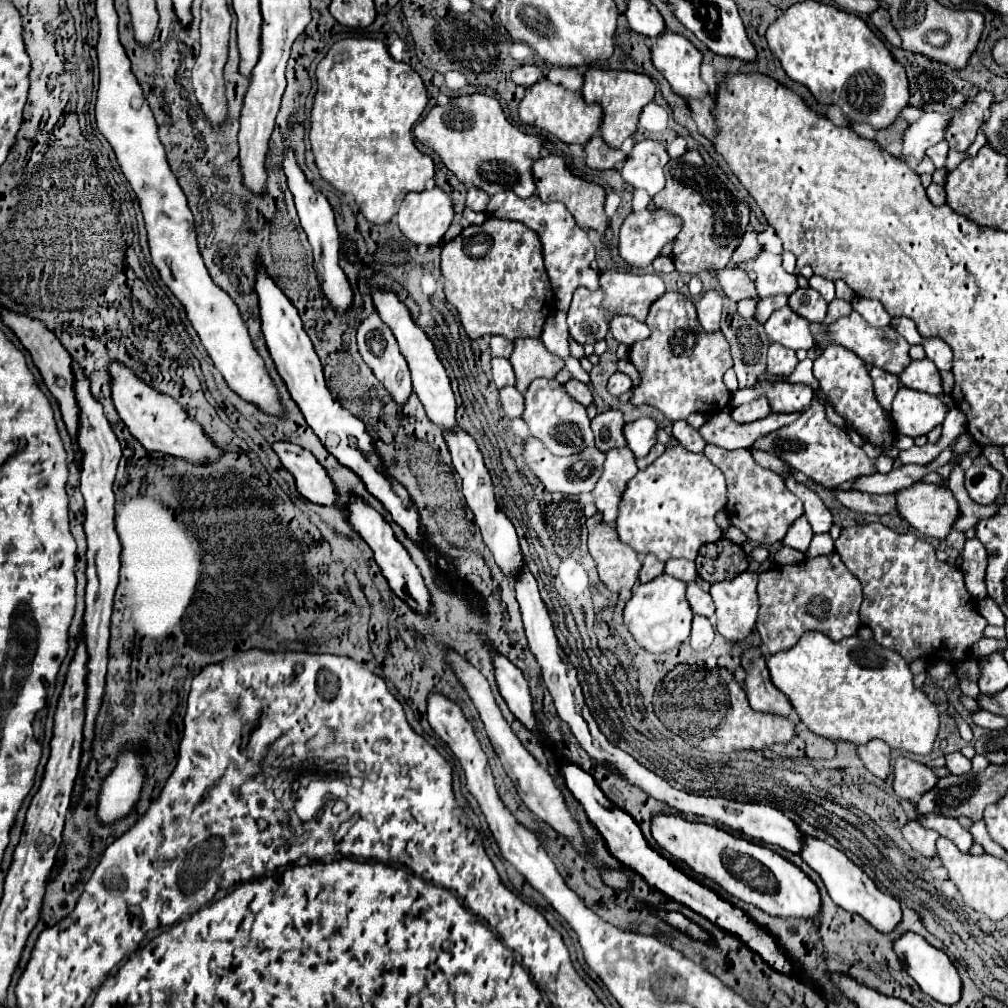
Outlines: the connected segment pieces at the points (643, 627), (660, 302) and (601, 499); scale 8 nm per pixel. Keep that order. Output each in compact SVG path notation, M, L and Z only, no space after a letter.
M666 573L634 589L630 601L624 607L624 625L628 627L634 641L642 649L650 653L666 653L688 639L690 623L692 623L692 609L686 601L684 591L686 591L686 585Z
M664 293L658 297L644 321L650 329L650 337L636 341L630 347L628 359L640 375L640 383L632 387L630 403L634 407L652 405L668 419L686 419L690 413L714 415L730 405L730 391L726 389L722 375L732 367L730 345L720 331L706 335L698 327L696 307L682 293Z
M628 447L610 449L606 453L604 471L598 479L592 495L598 511L604 515L604 523L614 523L618 517L618 499L622 495L622 487L636 475L636 459Z

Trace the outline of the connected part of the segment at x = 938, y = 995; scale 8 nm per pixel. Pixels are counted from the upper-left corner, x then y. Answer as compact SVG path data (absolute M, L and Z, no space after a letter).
M906 931L902 933L896 941L894 941L894 953L898 955L902 967L908 971L908 975L920 985L920 989L924 993L928 993L932 999L946 1003L946 1005L954 1005L960 999L960 977L956 967L952 965L952 961L948 959L948 955L936 947L932 947L924 937Z

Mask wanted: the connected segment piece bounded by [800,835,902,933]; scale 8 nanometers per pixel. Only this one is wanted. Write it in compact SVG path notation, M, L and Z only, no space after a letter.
M802 835L800 837L800 843L802 843L800 857L822 877L822 881L824 881L830 897L832 897L832 901L838 907L842 907L842 909L846 909L850 913L862 915L868 923L872 923L882 933L888 933L888 931L892 931L896 927L896 923L902 917L900 903L892 895L882 893L876 887L876 883L858 865L854 865L842 851L838 851L832 845L828 845L826 841L814 839L810 835Z

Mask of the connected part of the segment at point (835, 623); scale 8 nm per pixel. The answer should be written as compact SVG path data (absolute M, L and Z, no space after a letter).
M838 553L810 557L796 565L772 565L758 579L758 621L756 629L764 649L772 655L794 647L804 631L820 631L826 637L840 641L856 635L858 603L862 603L862 587L858 579L842 563Z

